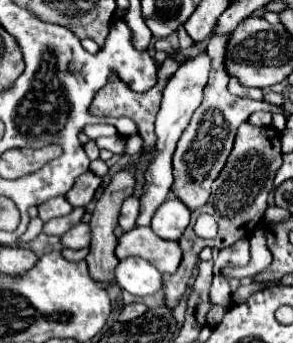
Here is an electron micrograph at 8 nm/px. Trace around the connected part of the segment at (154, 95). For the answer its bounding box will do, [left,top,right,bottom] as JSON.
[89,58,179,148]

